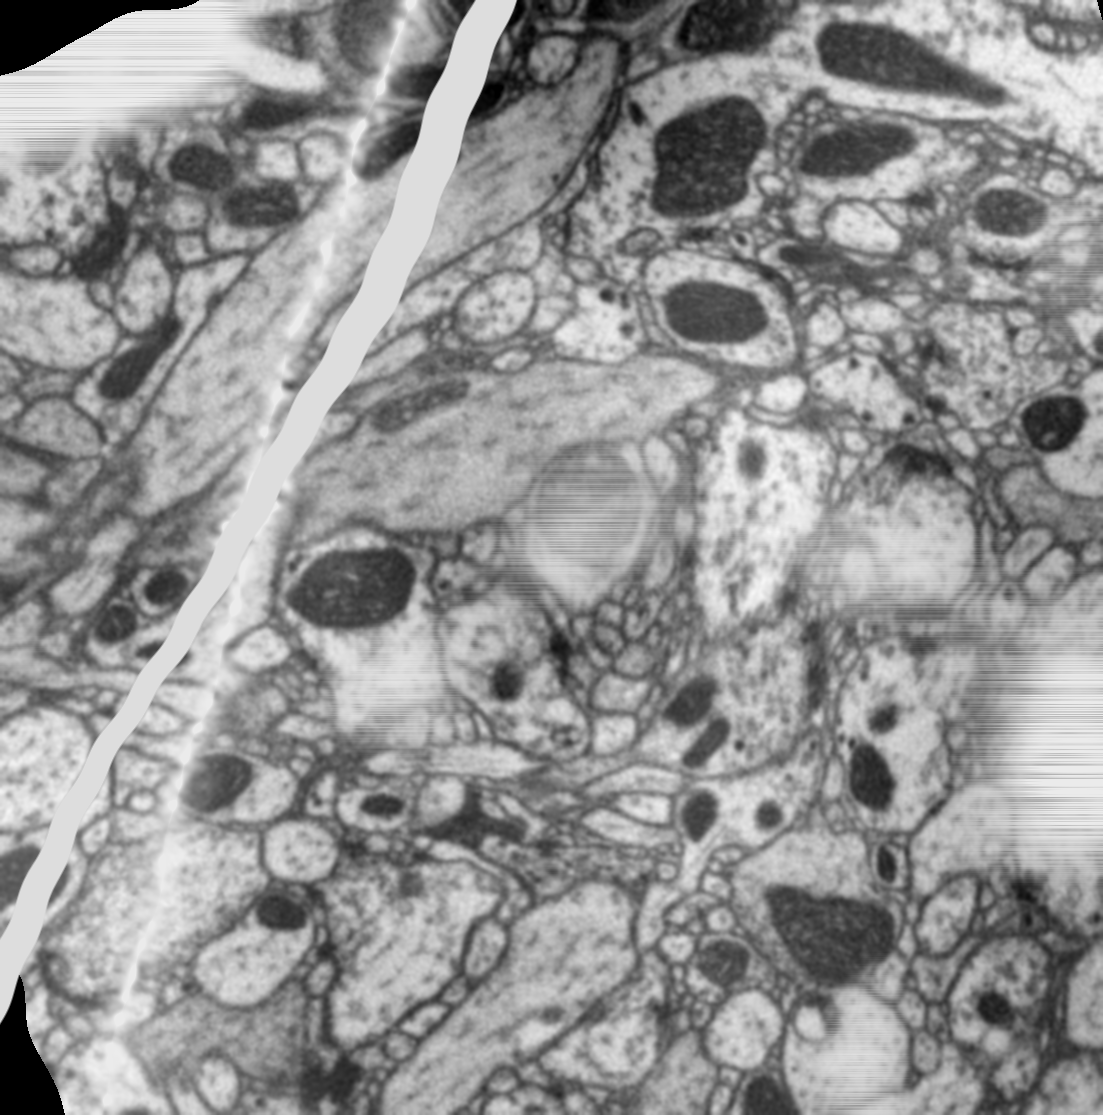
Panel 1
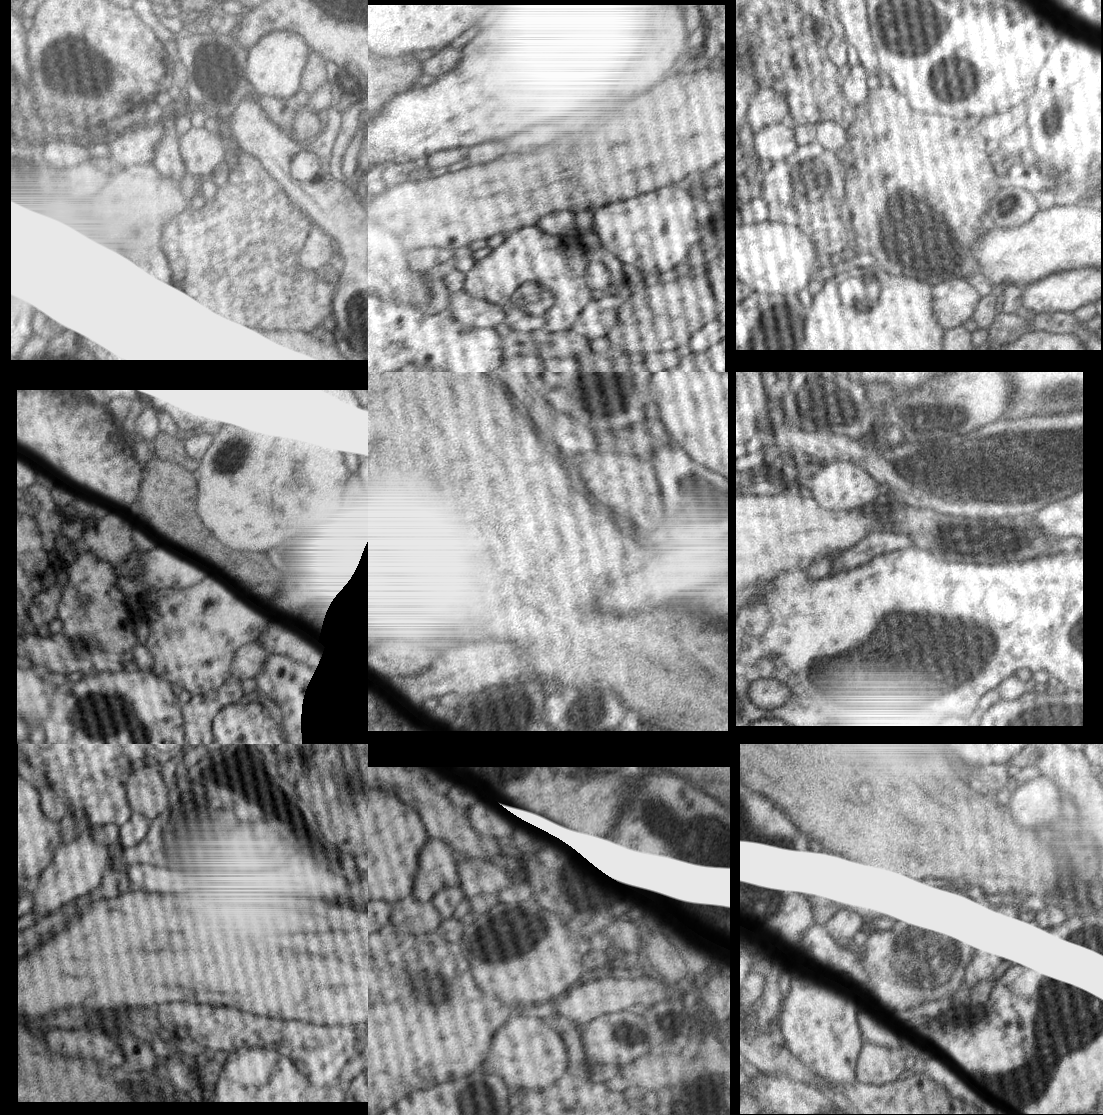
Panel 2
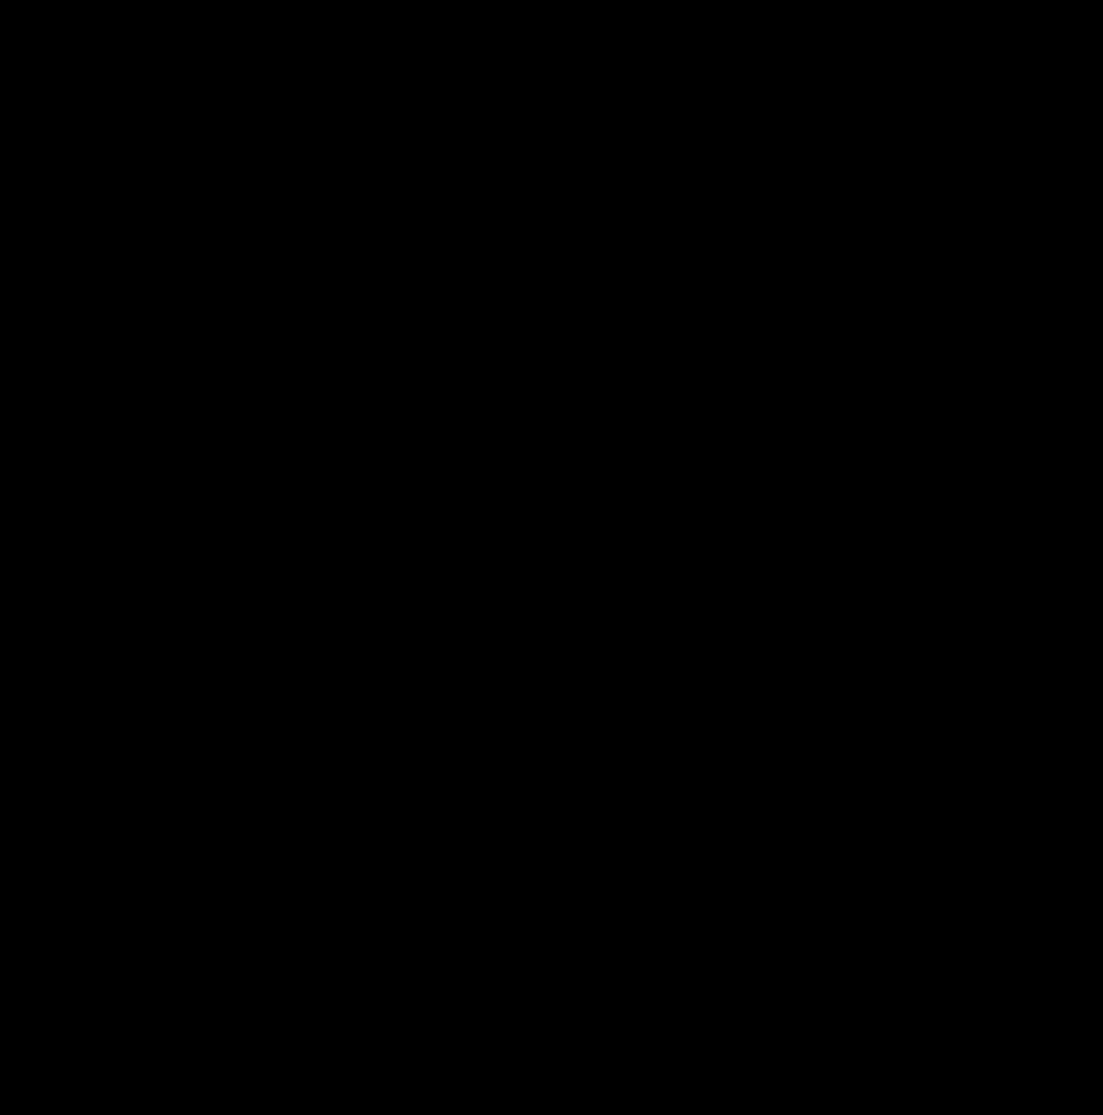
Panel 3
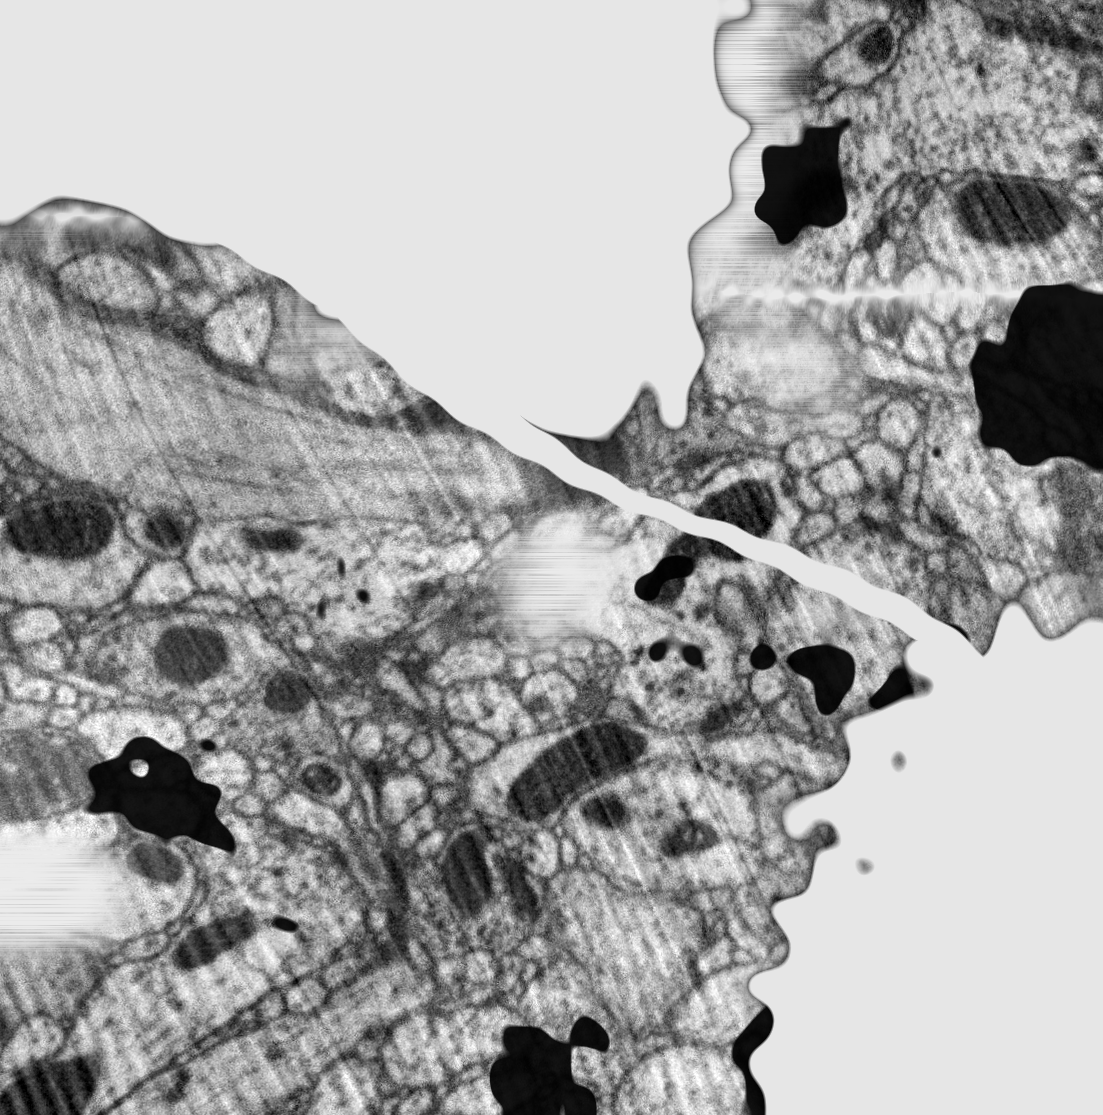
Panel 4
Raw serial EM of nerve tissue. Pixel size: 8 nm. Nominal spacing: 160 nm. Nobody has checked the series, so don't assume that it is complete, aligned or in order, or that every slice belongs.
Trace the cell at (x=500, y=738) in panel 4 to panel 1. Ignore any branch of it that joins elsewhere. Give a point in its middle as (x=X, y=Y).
(x=502, y=658)

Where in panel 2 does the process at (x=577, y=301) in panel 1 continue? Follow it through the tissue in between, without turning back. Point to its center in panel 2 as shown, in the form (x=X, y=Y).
(x=1035, y=804)

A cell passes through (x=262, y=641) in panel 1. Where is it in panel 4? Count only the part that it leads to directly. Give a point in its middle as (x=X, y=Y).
(x=168, y=583)

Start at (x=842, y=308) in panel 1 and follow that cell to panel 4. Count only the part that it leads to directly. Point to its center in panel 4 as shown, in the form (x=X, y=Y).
(x=897, y=423)

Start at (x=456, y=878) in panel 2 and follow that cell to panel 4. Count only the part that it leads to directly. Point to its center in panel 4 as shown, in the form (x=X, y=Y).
(x=24, y=685)

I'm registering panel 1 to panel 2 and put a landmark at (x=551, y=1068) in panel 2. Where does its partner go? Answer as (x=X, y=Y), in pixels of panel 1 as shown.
(x=315, y=859)

